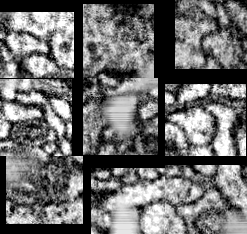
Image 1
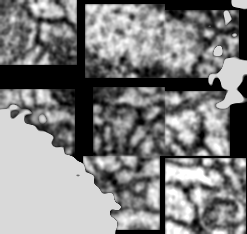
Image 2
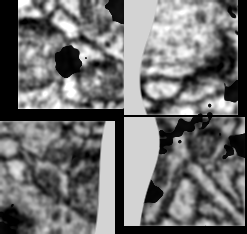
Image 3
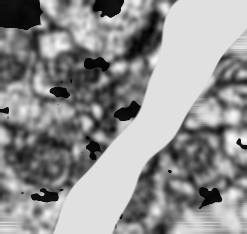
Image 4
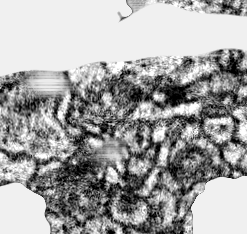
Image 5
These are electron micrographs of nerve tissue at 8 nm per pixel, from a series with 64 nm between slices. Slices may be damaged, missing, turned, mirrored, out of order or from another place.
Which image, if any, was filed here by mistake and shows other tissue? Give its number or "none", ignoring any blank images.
none

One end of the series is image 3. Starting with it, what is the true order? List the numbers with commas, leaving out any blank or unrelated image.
3, 4, 5, 2, 1

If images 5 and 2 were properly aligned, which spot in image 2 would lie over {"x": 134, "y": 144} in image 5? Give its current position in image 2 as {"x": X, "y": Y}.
{"x": 120, "y": 122}

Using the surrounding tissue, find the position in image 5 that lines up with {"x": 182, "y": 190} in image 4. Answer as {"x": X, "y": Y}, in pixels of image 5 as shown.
{"x": 171, "y": 201}

